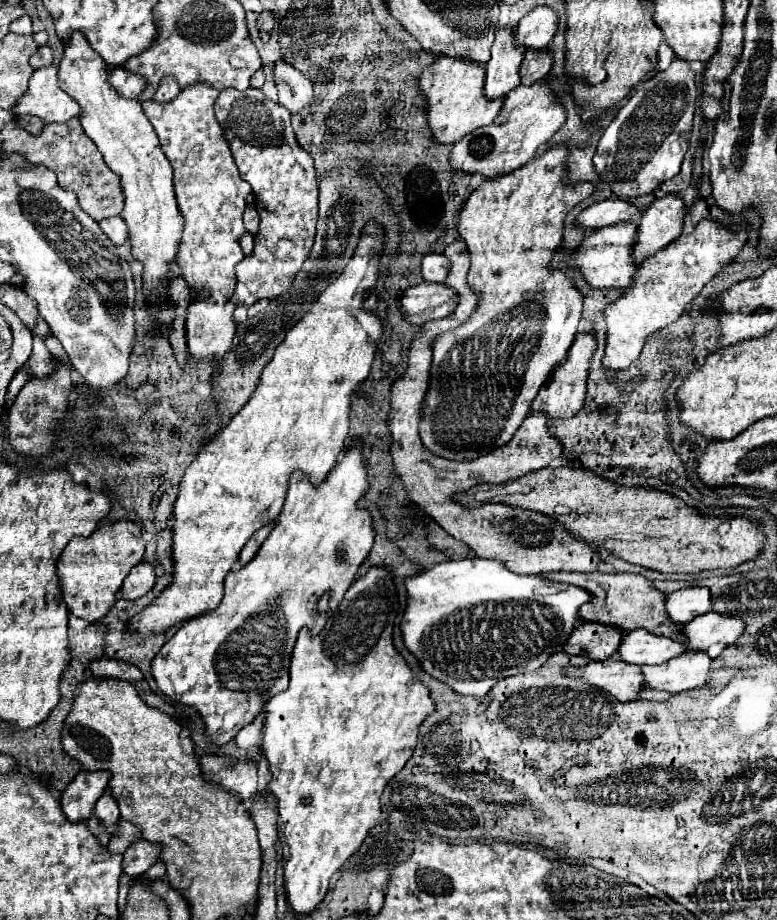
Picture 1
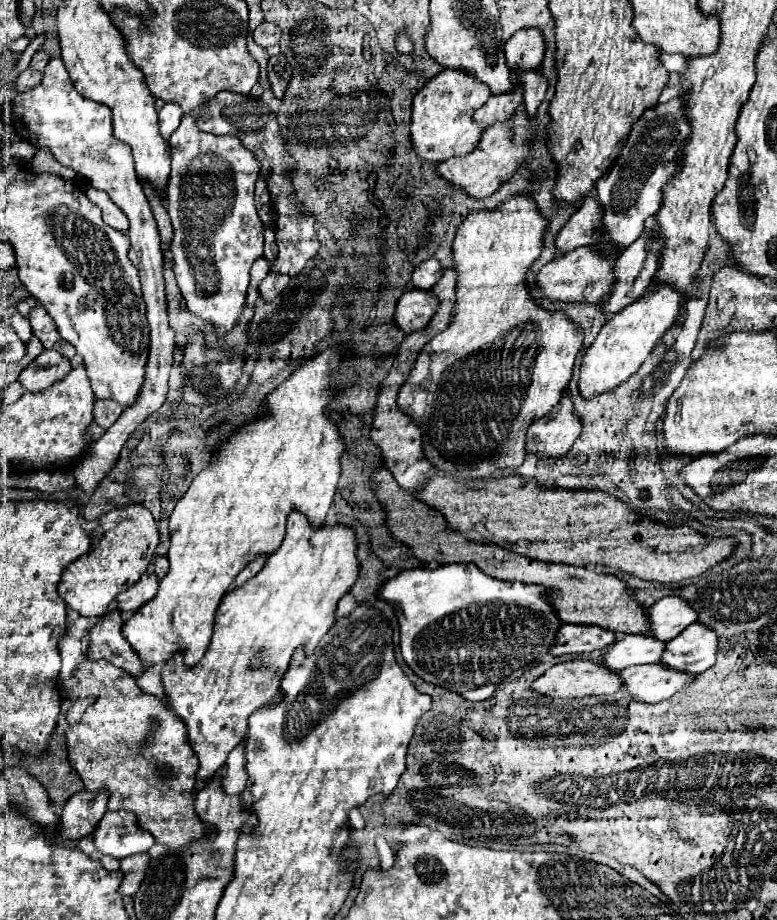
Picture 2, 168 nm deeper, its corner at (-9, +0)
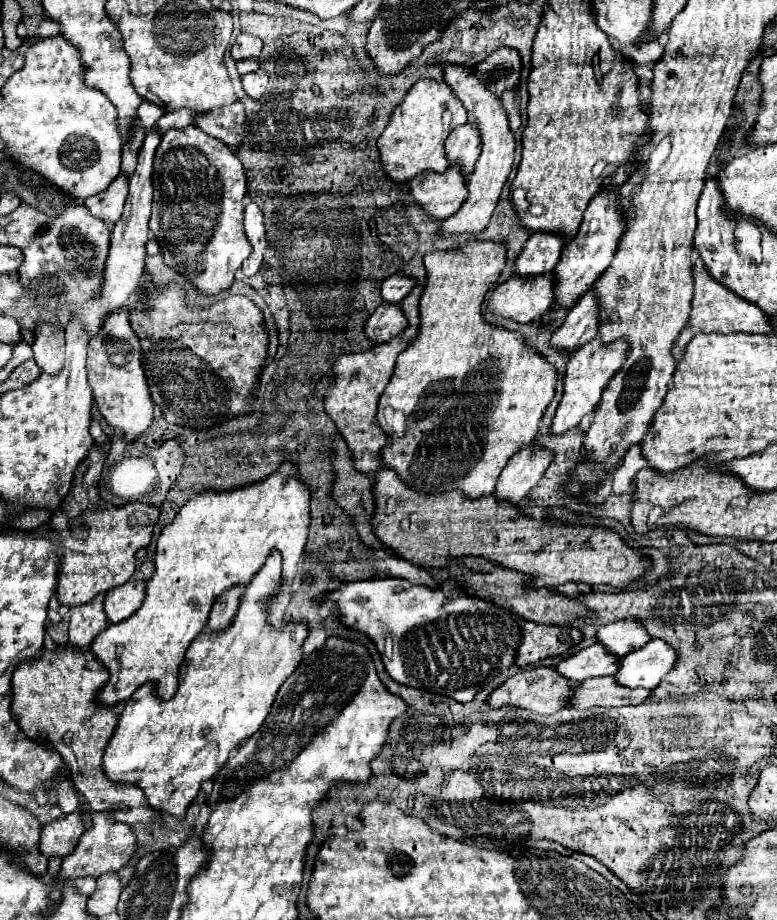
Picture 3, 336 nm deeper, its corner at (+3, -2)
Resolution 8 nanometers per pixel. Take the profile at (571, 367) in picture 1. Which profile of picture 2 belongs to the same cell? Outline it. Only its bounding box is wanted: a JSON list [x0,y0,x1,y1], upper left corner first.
[527,404,583,458]

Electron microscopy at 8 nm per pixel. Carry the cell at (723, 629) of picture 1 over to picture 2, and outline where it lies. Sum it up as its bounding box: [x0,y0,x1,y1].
[661,622,717,672]

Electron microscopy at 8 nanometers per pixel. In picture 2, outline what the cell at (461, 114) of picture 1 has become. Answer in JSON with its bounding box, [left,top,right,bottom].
[411,68,487,162]

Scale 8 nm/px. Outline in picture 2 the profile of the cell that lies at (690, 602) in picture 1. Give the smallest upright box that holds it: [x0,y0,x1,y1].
[649,596,697,642]

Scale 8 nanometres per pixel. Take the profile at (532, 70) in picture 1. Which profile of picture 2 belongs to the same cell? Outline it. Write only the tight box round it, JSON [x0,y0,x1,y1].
[519,70,547,116]

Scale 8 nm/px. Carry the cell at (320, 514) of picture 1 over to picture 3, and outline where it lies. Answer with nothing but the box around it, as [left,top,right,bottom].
[103,552,307,820]

